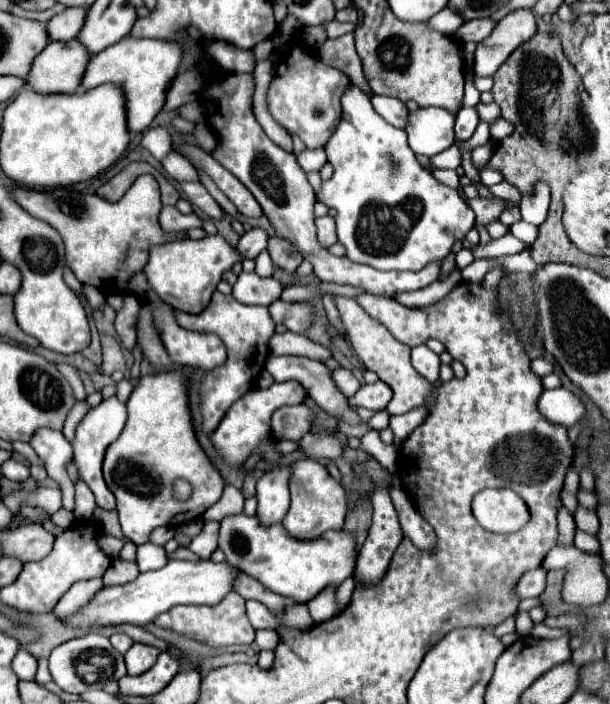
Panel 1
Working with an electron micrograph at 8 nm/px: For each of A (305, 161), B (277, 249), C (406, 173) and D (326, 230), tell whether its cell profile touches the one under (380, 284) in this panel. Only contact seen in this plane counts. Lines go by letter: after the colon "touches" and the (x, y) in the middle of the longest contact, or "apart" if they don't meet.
A: touches (299, 164)
B: touches (291, 244)
C: touches (390, 270)
D: touches (318, 237)

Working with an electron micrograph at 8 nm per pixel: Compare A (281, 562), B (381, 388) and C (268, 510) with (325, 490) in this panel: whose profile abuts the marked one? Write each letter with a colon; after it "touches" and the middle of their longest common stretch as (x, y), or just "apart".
A: touches (306, 539)
B: apart
C: touches (289, 492)

